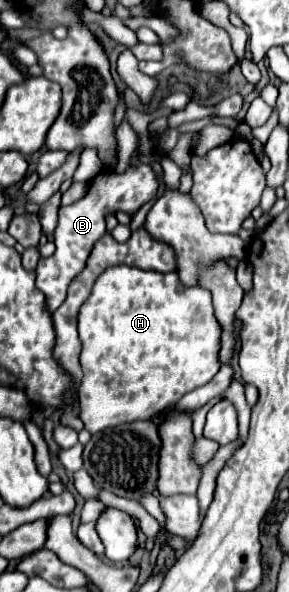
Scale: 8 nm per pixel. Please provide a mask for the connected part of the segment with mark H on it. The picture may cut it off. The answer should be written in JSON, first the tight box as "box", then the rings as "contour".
{"box":[78,266,222,434],"contour":[[[112,266],[106,268],[106,272],[102,272],[96,278],[96,284],[92,286],[92,292],[88,296],[88,300],[80,306],[80,314],[78,314],[78,336],[80,336],[80,344],[82,344],[82,352],[80,352],[80,364],[82,364],[82,384],[78,388],[78,398],[80,398],[80,420],[84,422],[84,428],[90,434],[96,434],[104,428],[112,428],[118,424],[126,424],[126,422],[134,422],[134,420],[148,420],[152,414],[162,412],[164,408],[176,406],[178,400],[192,392],[198,386],[204,386],[206,382],[210,382],[218,370],[222,368],[218,352],[220,352],[220,322],[214,316],[212,310],[212,296],[206,288],[186,288],[184,284],[180,284],[178,276],[174,272],[166,272],[160,274],[156,270],[140,270],[140,268],[132,268],[132,266]]]}

